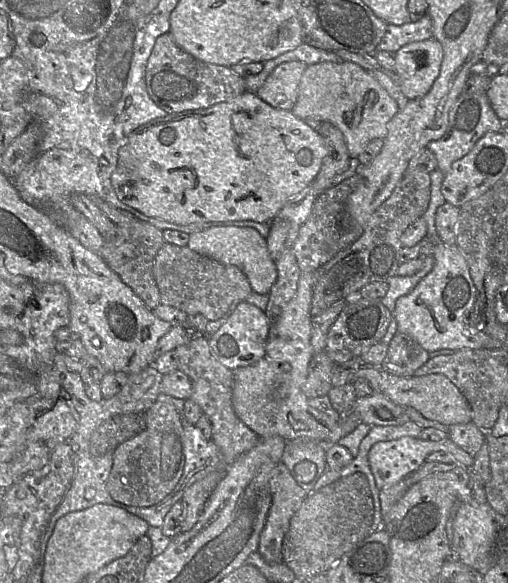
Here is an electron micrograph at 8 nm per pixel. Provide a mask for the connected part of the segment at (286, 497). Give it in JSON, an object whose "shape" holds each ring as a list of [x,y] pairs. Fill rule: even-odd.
{"shape":[[[281,461],[271,472],[269,486],[272,504],[260,534],[257,551],[268,563],[281,563],[282,543],[291,518],[308,494]]]}

